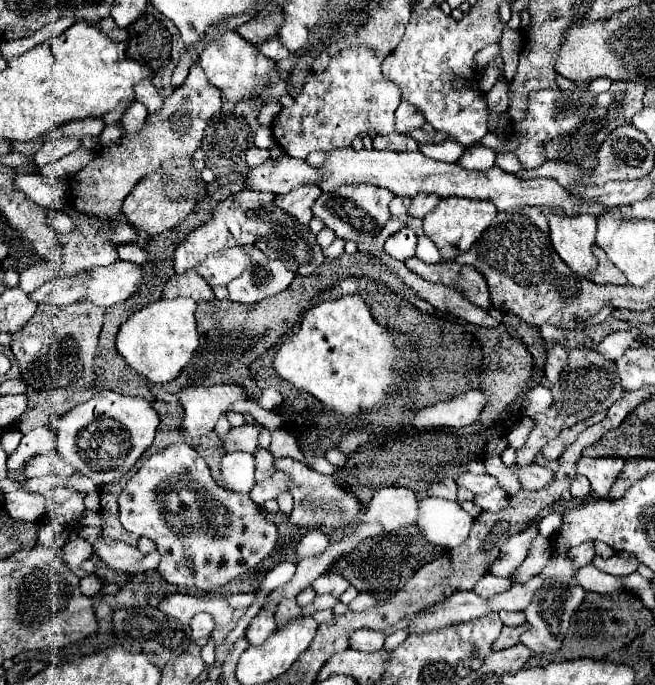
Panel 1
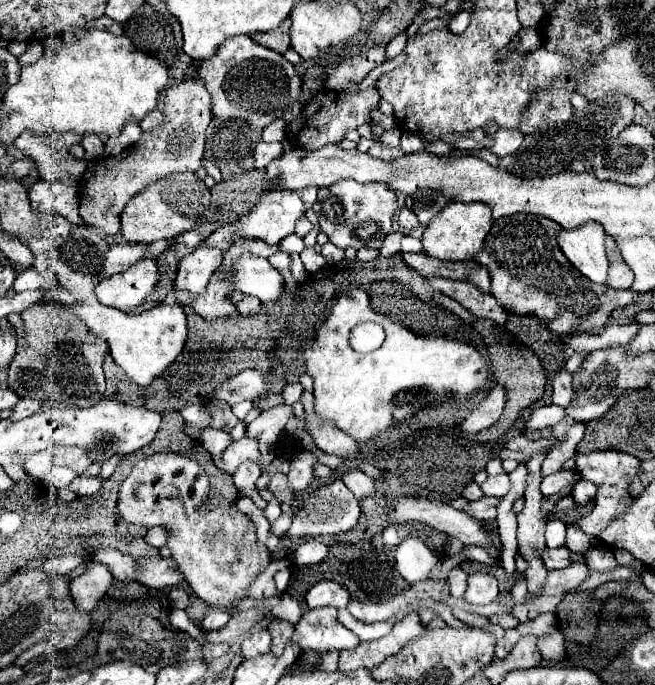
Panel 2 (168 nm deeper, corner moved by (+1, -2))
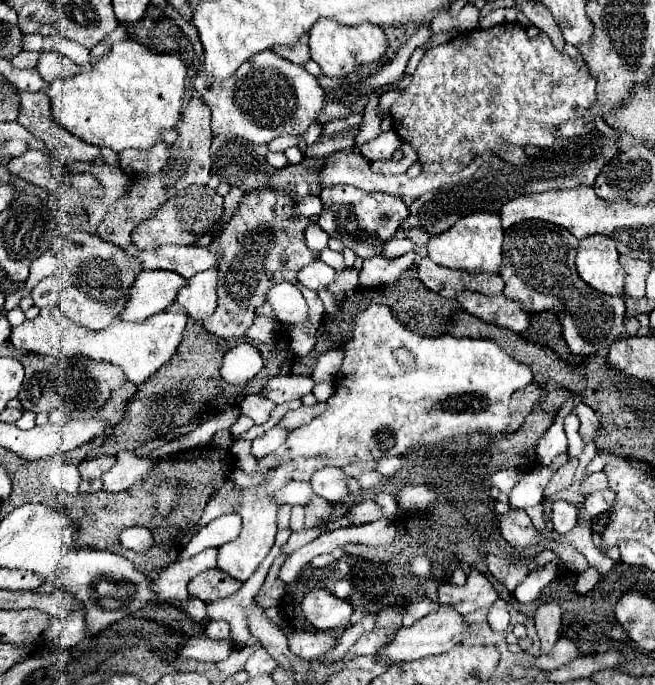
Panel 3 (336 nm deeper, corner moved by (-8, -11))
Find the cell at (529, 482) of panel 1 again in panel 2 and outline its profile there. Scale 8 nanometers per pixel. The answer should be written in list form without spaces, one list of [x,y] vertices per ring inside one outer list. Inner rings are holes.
[[[558,471],[550,477],[542,479],[542,495],[544,497],[552,497],[556,493],[560,493],[564,487],[568,487],[570,483],[574,485],[576,481],[580,481],[580,473],[578,471]]]

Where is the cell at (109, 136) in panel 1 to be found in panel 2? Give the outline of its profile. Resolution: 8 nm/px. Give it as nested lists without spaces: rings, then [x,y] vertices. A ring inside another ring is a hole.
[[[86,135],[86,137],[82,137],[82,141],[80,141],[80,145],[84,147],[84,151],[86,151],[86,159],[100,159],[102,155],[104,155],[104,143],[100,141],[100,137],[96,137],[96,135]]]

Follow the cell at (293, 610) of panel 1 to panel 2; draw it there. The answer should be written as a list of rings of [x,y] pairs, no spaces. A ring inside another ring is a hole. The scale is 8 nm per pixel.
[[[274,619],[274,621],[268,625],[268,631],[270,631],[270,635],[272,635],[272,655],[278,657],[278,655],[282,655],[286,643],[290,641],[294,627],[292,627],[290,623],[286,623],[286,621]]]

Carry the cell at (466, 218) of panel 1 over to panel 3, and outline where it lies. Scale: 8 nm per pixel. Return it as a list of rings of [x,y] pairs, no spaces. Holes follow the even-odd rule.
[[[473,212],[457,220],[457,224],[449,228],[449,232],[443,232],[441,236],[431,236],[427,244],[427,252],[435,264],[445,268],[457,268],[469,272],[499,272],[501,240],[503,240],[503,228],[501,228],[499,214]]]

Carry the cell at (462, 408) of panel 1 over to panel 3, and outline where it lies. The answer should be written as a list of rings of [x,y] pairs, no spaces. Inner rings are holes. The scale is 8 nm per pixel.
[[[533,382],[517,392],[513,392],[511,400],[509,400],[509,408],[513,412],[511,416],[511,424],[509,424],[509,432],[515,432],[521,424],[523,424],[523,418],[531,412],[533,404],[537,402],[539,398],[539,386]]]

